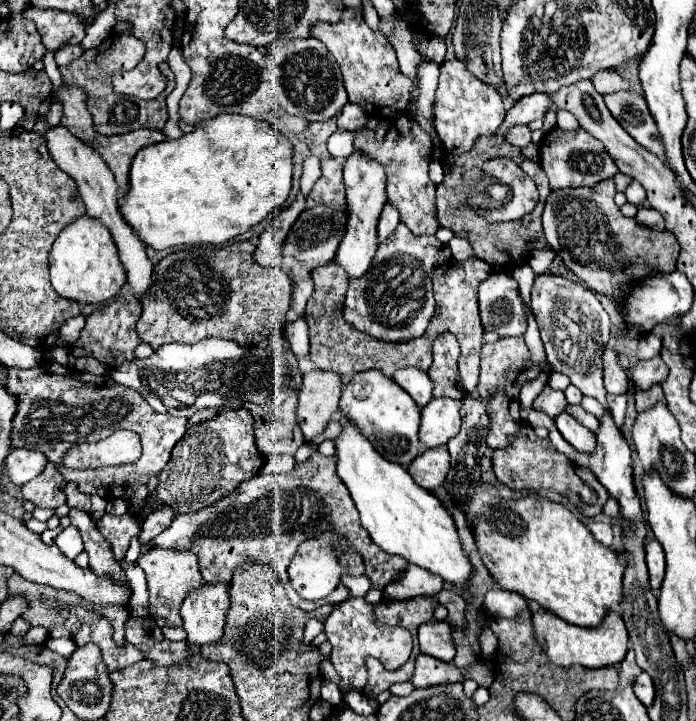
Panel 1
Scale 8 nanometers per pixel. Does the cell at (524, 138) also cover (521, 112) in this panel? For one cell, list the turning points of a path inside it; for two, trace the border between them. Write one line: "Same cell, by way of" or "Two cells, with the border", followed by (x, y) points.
Two cells, with the border (504, 136), (509, 131), (509, 128), (514, 128), (518, 125), (528, 125)

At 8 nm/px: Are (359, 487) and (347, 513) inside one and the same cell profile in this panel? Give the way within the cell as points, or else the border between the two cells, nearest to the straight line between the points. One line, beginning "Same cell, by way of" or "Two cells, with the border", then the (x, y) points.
Two cells, with the border (337, 455), (337, 474), (349, 489), (351, 498), (359, 511), (362, 527), (369, 532), (371, 540), (375, 542)

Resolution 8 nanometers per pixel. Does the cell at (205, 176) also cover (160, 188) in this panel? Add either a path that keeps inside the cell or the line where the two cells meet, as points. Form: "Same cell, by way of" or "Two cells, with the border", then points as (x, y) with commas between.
Same cell, by way of (193, 189)

